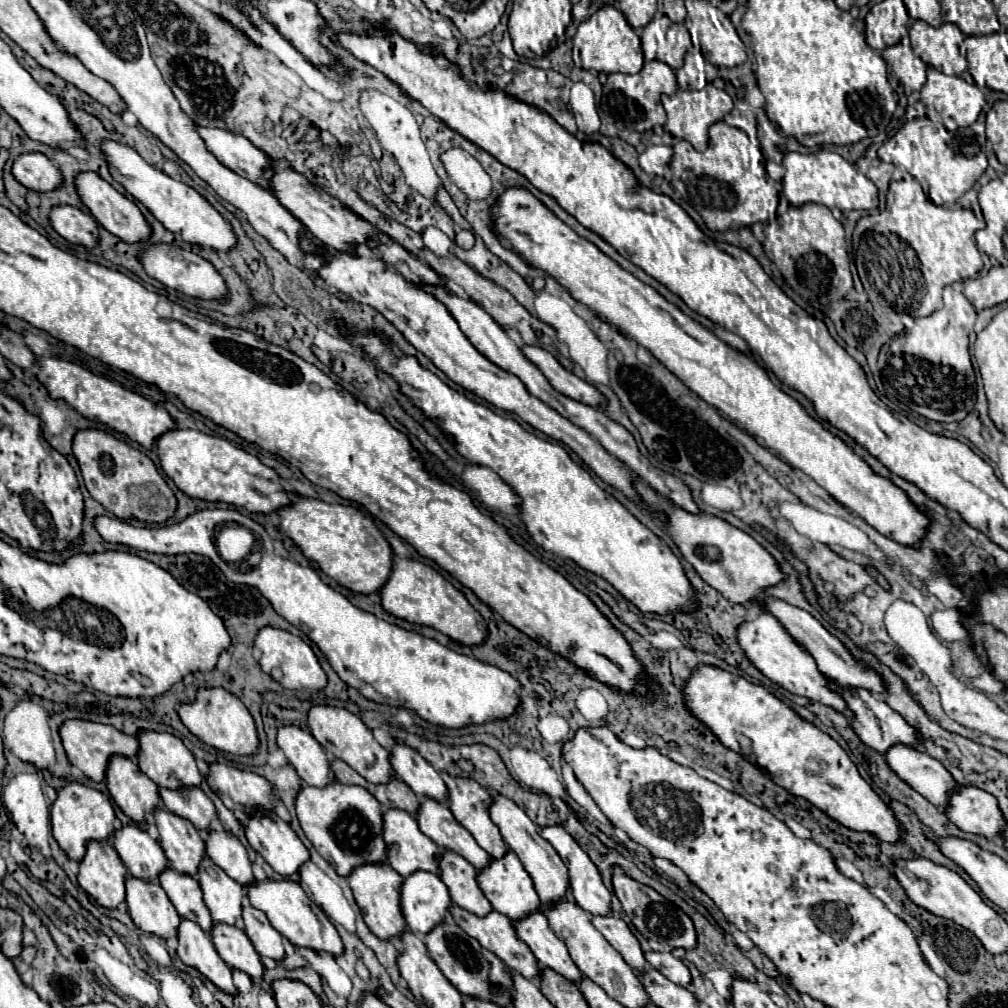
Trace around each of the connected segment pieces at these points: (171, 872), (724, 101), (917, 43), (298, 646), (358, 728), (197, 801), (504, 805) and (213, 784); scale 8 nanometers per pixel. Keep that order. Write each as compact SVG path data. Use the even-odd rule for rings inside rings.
M166 867L158 875L160 887L166 891L168 899L176 907L178 915L184 919L190 919L198 923L204 931L210 931L210 915L208 907L202 899L202 889L198 885L198 879L186 873L178 873L174 867Z
M708 83L708 87L700 89L700 91L678 89L674 95L662 95L662 105L664 105L666 115L668 115L664 129L670 131L678 139L690 141L696 151L706 151L708 149L708 127L712 123L720 121L732 109L732 99L726 91L716 89L714 85Z
M914 21L910 27L910 41L914 53L924 63L946 75L962 75L968 68L966 57L960 54L964 33L954 23L932 27L924 21Z
M262 627L256 635L254 647L260 653L260 667L272 679L276 679L286 689L322 689L326 685L326 673L322 671L314 651L298 635L292 635L284 629Z
M312 705L308 711L308 729L330 757L346 761L364 779L372 783L386 783L392 779L388 751L374 739L372 731L362 723L362 719L350 713L348 709L332 707L332 705Z
M160 787L158 793L166 809L192 821L196 829L208 831L216 819L214 803L202 793L200 787L192 787L192 791L188 791L188 787L184 787L184 791L168 791L166 787Z
M492 791L492 807L488 807L488 813L490 813L492 823L496 823L496 827L500 829L502 839L518 855L520 863L524 865L524 869L532 877L534 887L536 887L540 899L544 903L552 903L558 897L568 895L568 873L566 873L566 865L556 855L554 847L546 839L542 839L538 835L538 827L528 819L526 811L520 809L516 803L512 803L512 799L508 799L506 795L500 795L498 791Z
M224 761L208 763L208 775L204 777L210 789L224 801L228 809L240 809L242 813L250 813L254 805L262 809L272 809L268 795L274 791L272 785L250 771L240 771Z

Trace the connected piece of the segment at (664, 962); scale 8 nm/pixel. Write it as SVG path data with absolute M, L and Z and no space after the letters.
M648 951L648 953L644 953L644 957L646 957L646 961L648 961L654 969L658 969L662 975L666 975L672 983L676 983L676 985L680 985L680 987L686 987L686 985L690 983L692 977L690 977L688 967L686 967L680 959L672 957L670 953Z

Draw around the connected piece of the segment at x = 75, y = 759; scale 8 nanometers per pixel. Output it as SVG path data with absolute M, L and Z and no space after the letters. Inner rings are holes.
M66 719L60 725L60 737L62 737L64 751L68 755L68 761L74 767L78 767L86 777L90 777L92 781L104 781L104 771L106 771L106 763L108 763L110 755L118 753L118 755L136 759L136 753L138 753L138 741L134 735L126 735L126 733L114 729L112 725L94 723L94 721L86 721L86 719Z

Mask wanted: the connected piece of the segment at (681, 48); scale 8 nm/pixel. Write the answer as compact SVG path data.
M656 13L652 21L642 29L644 59L664 61L672 69L682 67L684 53L692 49L690 33L684 25L670 21L664 13Z

